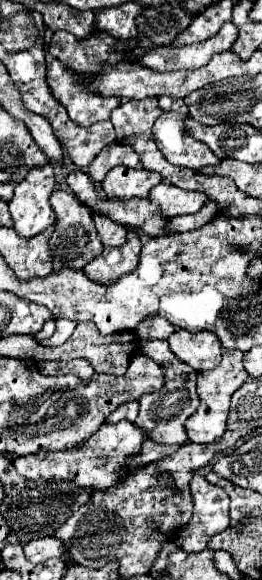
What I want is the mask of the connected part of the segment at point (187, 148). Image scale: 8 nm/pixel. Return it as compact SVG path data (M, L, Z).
M167 111L155 121L152 135L165 155L165 159L173 165L187 167L193 171L199 171L207 165L217 165L219 159L209 151L205 143L195 141L191 135L183 133L183 119L187 115Z

